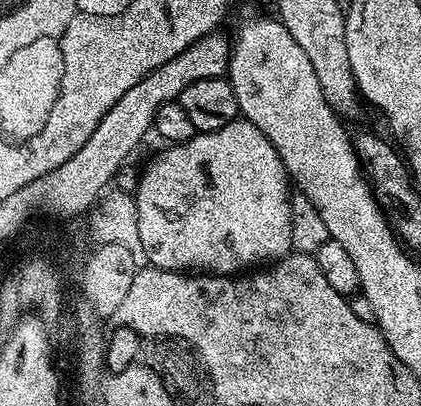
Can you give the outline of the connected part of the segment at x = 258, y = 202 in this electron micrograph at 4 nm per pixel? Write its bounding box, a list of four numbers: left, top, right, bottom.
[132,117,292,275]

